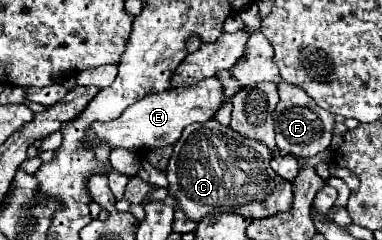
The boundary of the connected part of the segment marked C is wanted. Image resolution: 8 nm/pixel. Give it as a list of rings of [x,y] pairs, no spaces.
[[[216,118],[210,122],[196,122],[182,130],[182,136],[174,144],[172,158],[166,168],[168,192],[176,200],[178,208],[184,210],[186,218],[200,222],[208,214],[242,214],[246,218],[268,218],[272,214],[282,214],[292,208],[292,182],[282,180],[270,166],[272,150],[256,138],[238,138],[238,134],[220,124]]]

